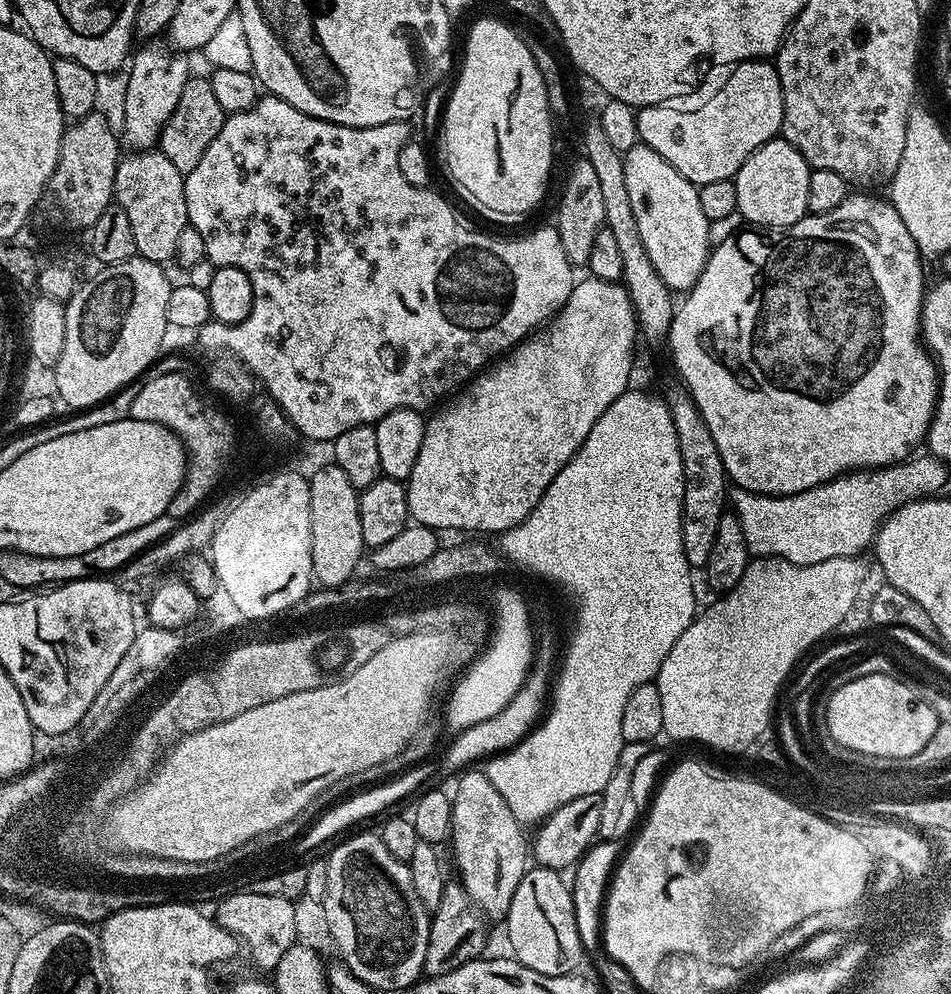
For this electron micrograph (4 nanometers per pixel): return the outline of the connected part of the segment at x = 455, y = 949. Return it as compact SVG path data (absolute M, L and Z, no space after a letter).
M459 882L445 883L442 890L442 902L431 913L428 925L428 945L424 959L425 977L441 976L466 962L477 959L487 942L488 936L484 933L485 917L479 908L472 903L466 890Z

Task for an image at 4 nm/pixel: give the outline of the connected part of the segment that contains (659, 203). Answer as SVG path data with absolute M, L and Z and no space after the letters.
M635 144L623 157L626 191L630 193L630 206L638 221L638 234L642 234L642 246L646 246L646 254L650 254L650 262L664 285L673 293L687 293L698 282L710 251L710 221L698 203L700 189L678 174L658 150L650 150L650 146Z

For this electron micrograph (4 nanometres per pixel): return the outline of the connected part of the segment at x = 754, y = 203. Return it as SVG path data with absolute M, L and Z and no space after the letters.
M777 138L766 142L758 150L754 150L754 154L750 154L750 158L746 158L746 162L736 171L734 183L738 190L738 202L736 203L736 211L740 213L745 221L748 220L749 225L759 226L764 230L774 228L789 228L794 222L798 222L803 216L809 215L806 206L806 190L810 187L810 174L812 169L809 168L806 158L802 158L802 154L794 146L790 146L787 140Z

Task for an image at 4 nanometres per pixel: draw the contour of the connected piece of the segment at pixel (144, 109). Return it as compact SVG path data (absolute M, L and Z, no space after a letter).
M160 42L145 43L148 45L131 57L130 67L126 72L128 85L122 140L125 145L128 143L127 147L132 150L152 150L159 145L160 132L166 126L170 114L174 114L178 98L182 98L182 90L190 79L189 57L179 50L173 50L167 43L164 43L165 45L156 43Z

